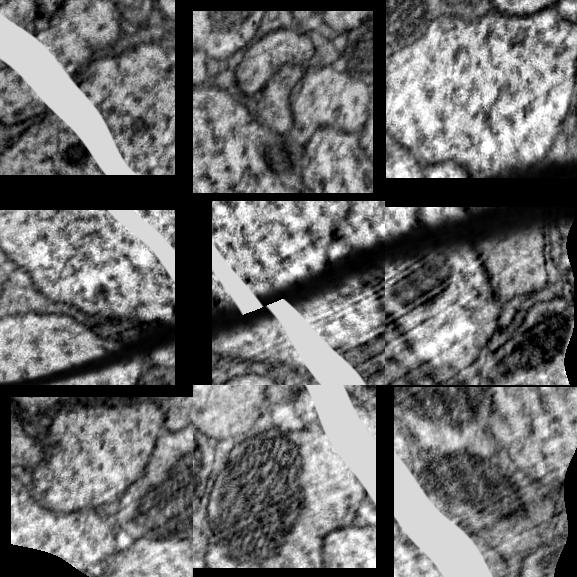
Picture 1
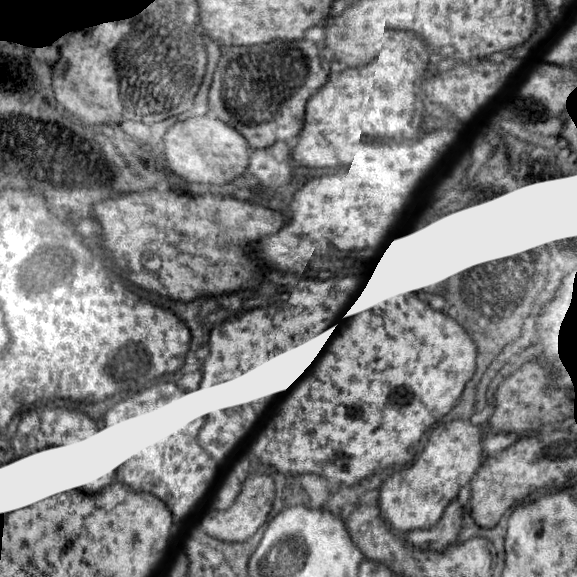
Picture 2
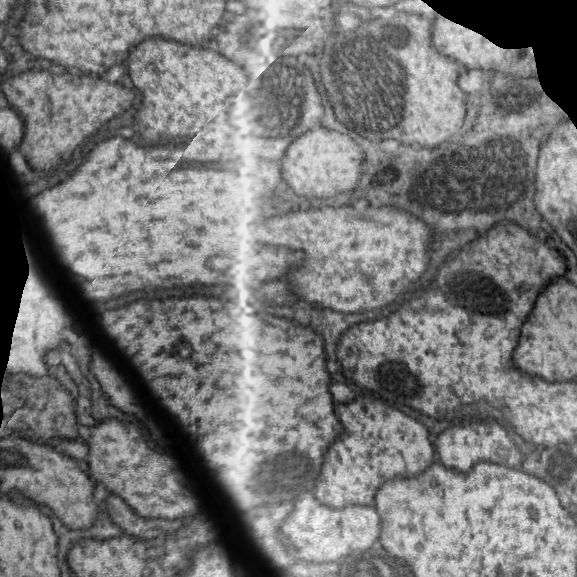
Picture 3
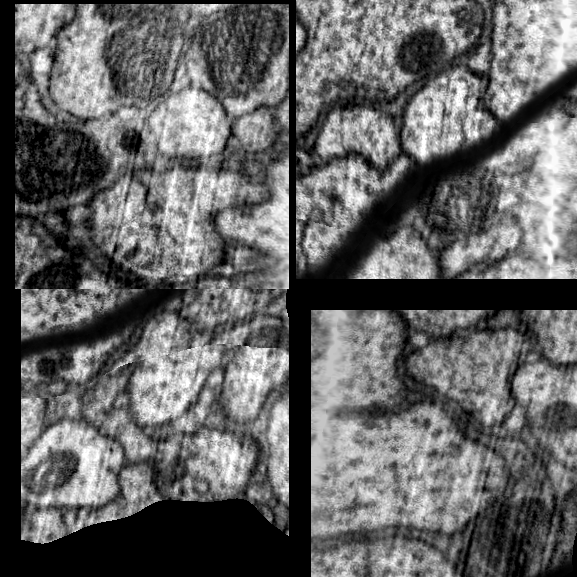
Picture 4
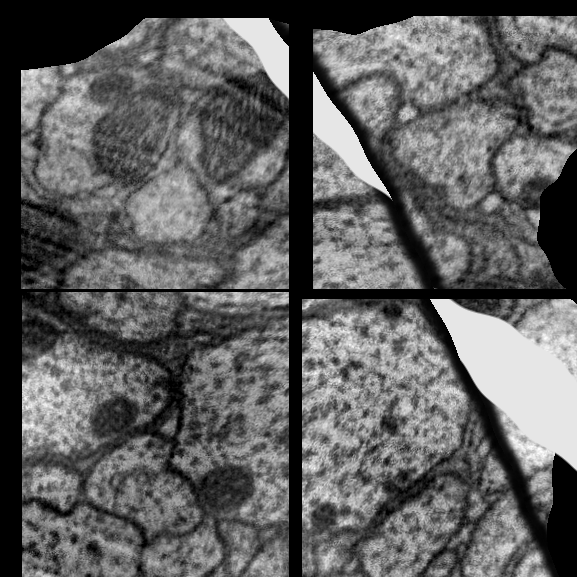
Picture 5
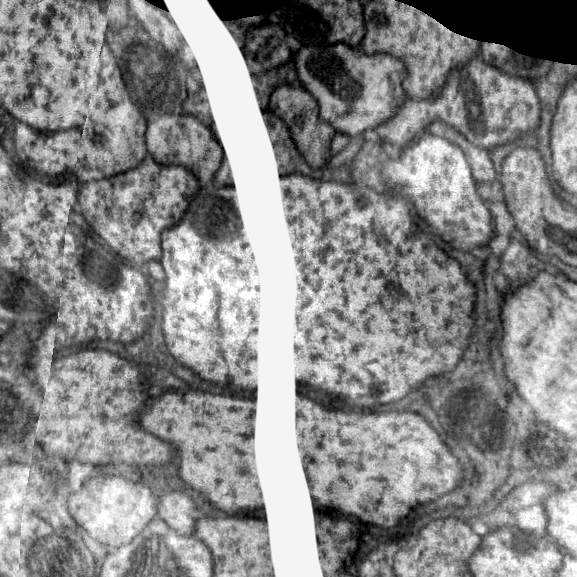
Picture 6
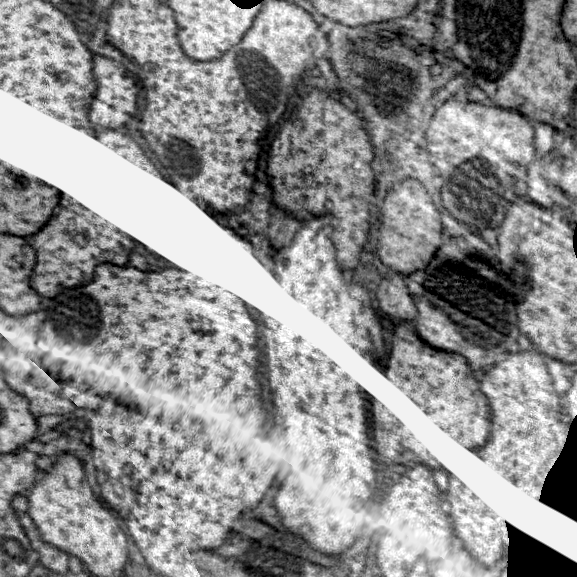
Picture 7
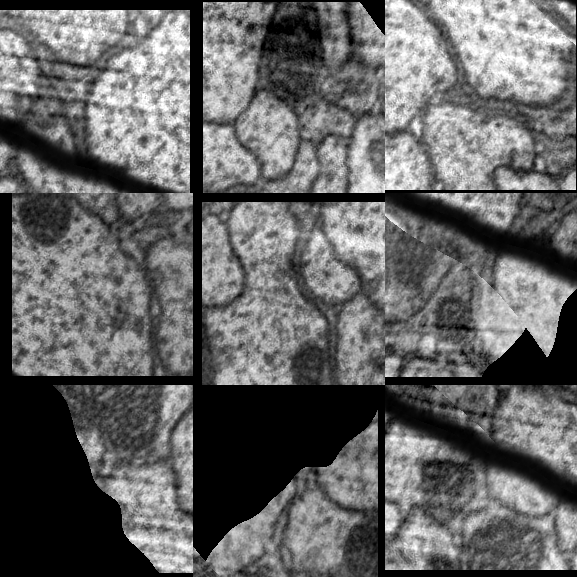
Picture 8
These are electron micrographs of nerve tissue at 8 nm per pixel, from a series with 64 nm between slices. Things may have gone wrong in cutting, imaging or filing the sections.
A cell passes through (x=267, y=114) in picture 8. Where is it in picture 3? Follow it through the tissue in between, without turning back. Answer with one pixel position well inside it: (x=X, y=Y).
(x=326, y=536)

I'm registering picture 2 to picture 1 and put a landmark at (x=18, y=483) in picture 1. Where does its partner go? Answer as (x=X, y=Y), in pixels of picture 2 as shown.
(x=449, y=51)

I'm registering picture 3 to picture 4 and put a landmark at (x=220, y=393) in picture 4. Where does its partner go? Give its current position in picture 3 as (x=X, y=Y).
(x=107, y=505)

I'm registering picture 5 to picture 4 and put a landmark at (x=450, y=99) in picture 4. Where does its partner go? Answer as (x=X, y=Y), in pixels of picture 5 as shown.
(x=142, y=456)

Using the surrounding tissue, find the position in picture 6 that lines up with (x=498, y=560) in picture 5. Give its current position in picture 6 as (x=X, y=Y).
(x=538, y=178)

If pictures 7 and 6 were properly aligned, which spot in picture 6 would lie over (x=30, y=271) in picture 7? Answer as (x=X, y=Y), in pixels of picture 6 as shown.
(x=176, y=163)

